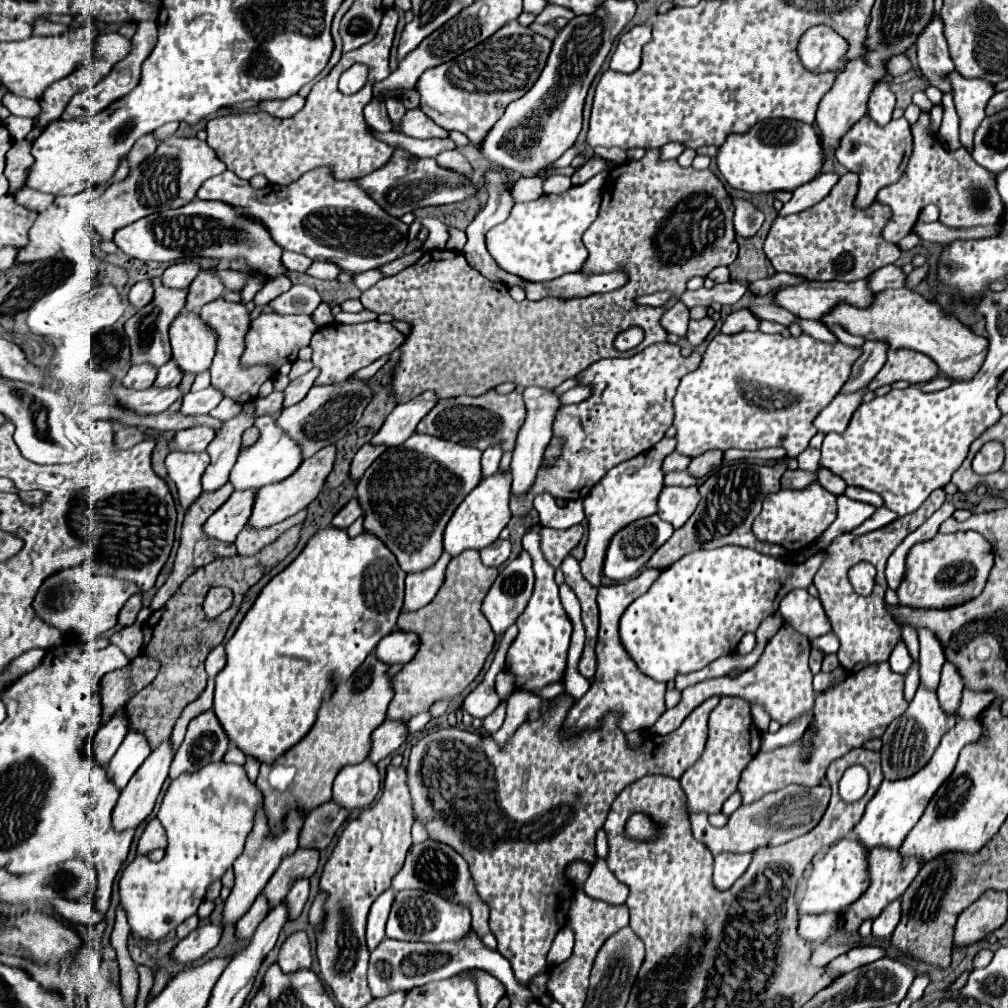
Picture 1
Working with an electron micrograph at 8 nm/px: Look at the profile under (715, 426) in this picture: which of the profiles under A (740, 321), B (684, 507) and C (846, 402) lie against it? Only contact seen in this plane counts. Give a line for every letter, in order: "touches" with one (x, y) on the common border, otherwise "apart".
A: touches (739, 331)
B: apart
C: touches (821, 411)

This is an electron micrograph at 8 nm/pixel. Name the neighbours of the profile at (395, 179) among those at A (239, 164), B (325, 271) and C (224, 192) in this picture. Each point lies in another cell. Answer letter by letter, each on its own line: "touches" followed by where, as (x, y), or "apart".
A: touches (377, 169)
B: apart
C: touches (375, 201)

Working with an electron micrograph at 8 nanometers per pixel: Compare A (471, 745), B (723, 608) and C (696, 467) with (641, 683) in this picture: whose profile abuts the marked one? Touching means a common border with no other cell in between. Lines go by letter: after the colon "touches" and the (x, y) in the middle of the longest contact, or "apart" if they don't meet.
A: touches (588, 730)
B: touches (621, 642)
C: apart

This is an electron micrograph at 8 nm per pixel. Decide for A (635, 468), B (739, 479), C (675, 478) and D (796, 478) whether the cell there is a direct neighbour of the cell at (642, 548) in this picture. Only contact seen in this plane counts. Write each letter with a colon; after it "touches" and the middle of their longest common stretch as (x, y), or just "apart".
A: touches (616, 533)
B: touches (660, 547)
C: apart
D: apart

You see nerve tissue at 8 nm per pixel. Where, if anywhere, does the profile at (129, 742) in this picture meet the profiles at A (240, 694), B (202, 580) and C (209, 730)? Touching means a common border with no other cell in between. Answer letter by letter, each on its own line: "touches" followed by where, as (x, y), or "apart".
A: apart
B: touches (142, 736)
C: apart

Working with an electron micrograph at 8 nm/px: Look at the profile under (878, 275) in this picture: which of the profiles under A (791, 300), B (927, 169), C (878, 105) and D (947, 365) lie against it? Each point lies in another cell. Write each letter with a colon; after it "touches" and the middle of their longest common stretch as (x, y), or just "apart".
A: touches (868, 287)
B: apart
C: apart
D: touches (888, 289)

